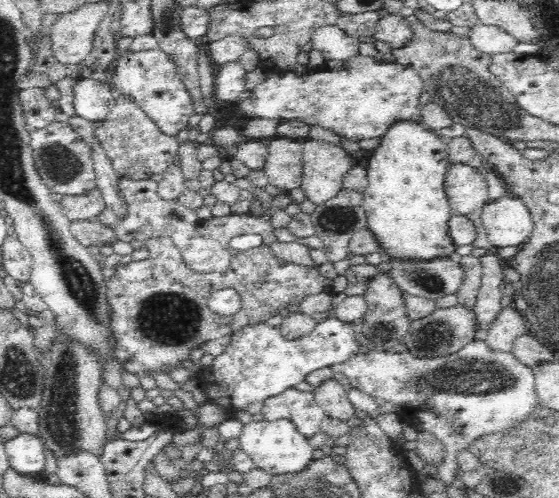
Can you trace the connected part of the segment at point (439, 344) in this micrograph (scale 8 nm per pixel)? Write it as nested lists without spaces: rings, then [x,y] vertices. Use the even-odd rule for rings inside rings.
[[[457,304],[449,308],[436,309],[430,315],[413,321],[401,342],[415,357],[441,358],[445,355],[457,353],[467,343],[475,340],[477,330],[478,323],[474,310]]]

